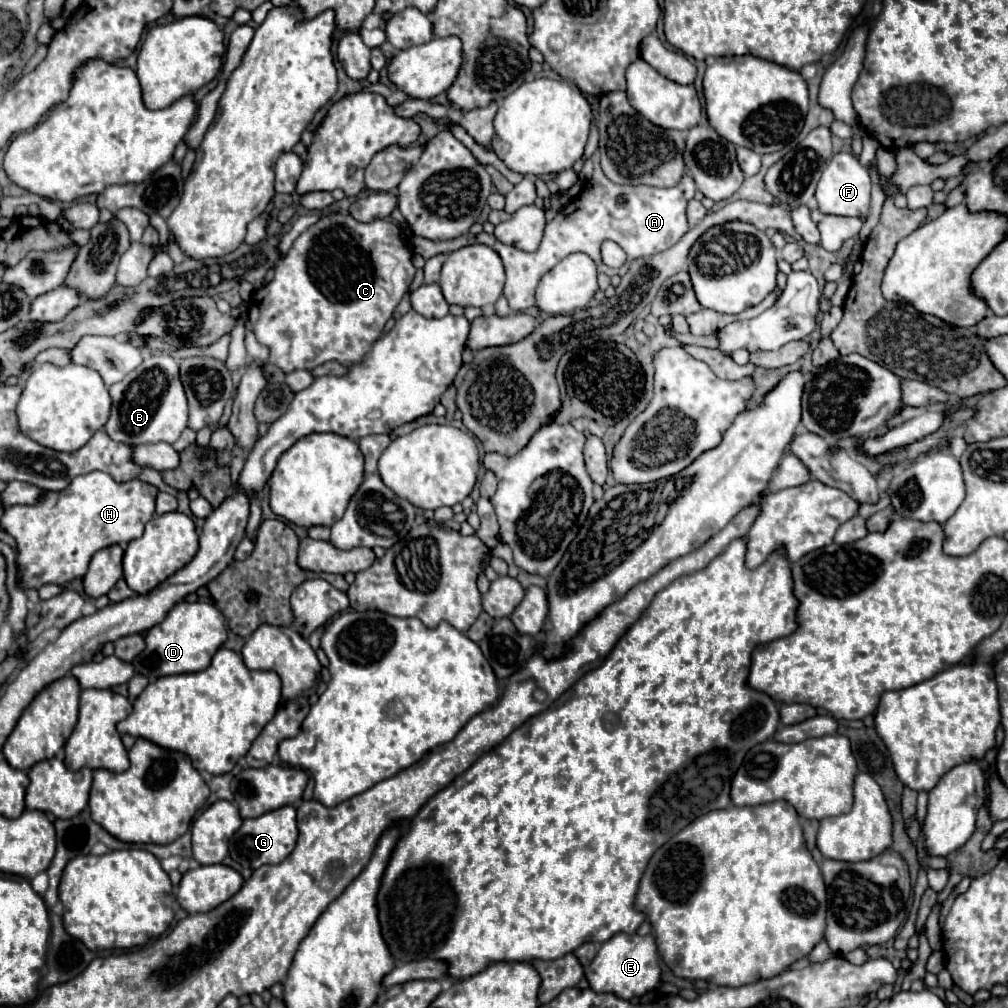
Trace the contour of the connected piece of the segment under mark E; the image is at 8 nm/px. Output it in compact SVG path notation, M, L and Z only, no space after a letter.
M616 934L608 942L602 944L596 958L584 970L590 982L590 988L596 992L612 992L622 1000L630 1000L632 996L642 996L654 990L660 982L660 966L656 960L656 944L652 936L626 936Z

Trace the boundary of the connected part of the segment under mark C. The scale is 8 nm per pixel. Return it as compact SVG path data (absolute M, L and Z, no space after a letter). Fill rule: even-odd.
M328 214L302 232L290 252L276 264L276 276L270 284L254 292L248 318L254 324L254 334L260 344L270 348L272 364L284 372L298 368L312 370L324 362L336 360L344 366L360 364L372 344L380 338L384 324L392 318L394 308L414 280L412 250L400 238L400 230L390 220L374 220L368 224L356 222L348 214ZM286 332L292 336L288 338Z

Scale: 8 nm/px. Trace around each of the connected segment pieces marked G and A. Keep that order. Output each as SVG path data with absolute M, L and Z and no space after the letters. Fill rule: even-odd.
M284 806L272 812L266 812L258 818L244 820L236 834L230 838L230 856L244 868L260 868L264 864L278 864L282 862L296 846L298 828L296 828L296 810L294 806Z
M596 150L592 154L594 174L586 182L584 190L572 198L574 202L566 204L562 212L556 214L552 222L546 224L544 238L536 252L526 254L522 250L516 250L514 246L504 246L500 242L494 244L496 252L500 254L504 268L506 268L506 284L504 284L504 296L510 302L512 312L524 312L534 306L534 290L538 286L538 280L556 266L562 258L574 252L588 254L596 266L598 272L604 272L608 276L624 276L630 262L640 256L652 256L668 250L674 246L690 228L686 222L686 204L694 198L696 184L690 176L684 176L678 186L672 188L652 188L652 186L620 186L610 182L602 168L600 168L600 152ZM624 194L626 204L616 206L616 198ZM604 240L616 242L626 252L626 264L620 268L608 268L600 258L600 246Z

